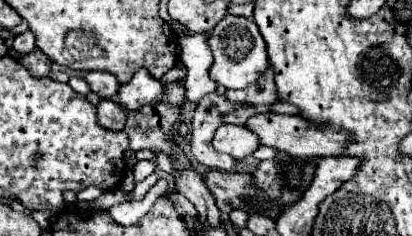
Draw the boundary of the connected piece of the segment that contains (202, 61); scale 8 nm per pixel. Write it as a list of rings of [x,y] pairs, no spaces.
[[[209,32],[189,34],[179,38],[179,60],[187,68],[185,76],[185,98],[191,102],[199,102],[205,94],[213,92],[217,86],[209,76],[213,66],[213,54],[207,44]]]

